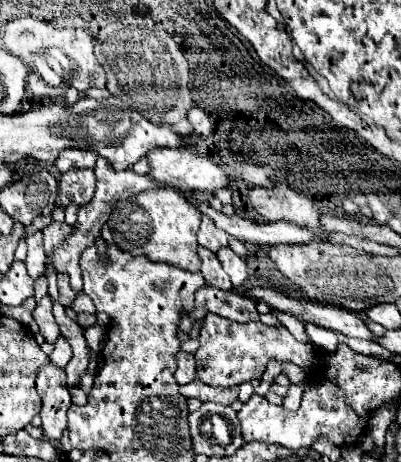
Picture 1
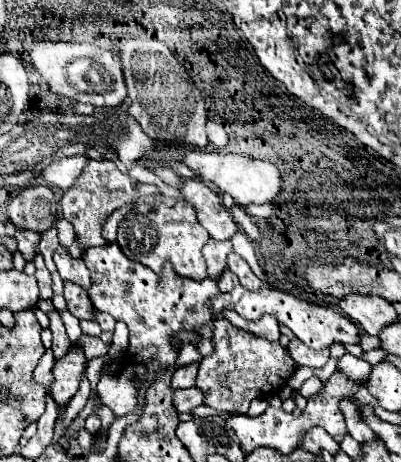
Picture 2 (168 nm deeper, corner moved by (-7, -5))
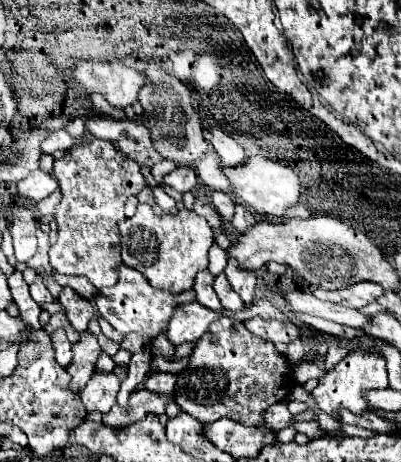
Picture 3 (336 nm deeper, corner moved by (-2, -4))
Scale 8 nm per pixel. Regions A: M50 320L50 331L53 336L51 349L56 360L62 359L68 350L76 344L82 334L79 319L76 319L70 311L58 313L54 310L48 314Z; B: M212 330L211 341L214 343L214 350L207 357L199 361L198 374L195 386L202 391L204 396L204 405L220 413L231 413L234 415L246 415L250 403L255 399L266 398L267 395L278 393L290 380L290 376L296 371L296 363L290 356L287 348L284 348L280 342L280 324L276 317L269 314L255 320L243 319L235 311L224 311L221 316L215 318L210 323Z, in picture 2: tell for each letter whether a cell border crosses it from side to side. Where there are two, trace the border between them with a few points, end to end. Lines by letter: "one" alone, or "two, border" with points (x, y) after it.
A: two, border (59, 313), (66, 334), (72, 344)
B: two, border (220, 316), (225, 317), (236, 326), (251, 334), (277, 342)

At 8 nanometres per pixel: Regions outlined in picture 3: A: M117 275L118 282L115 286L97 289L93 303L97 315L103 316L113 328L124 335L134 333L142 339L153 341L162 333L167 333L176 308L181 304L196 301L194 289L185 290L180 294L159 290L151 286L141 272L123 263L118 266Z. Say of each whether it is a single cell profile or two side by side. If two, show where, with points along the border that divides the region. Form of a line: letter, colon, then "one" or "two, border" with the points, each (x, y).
A: one

